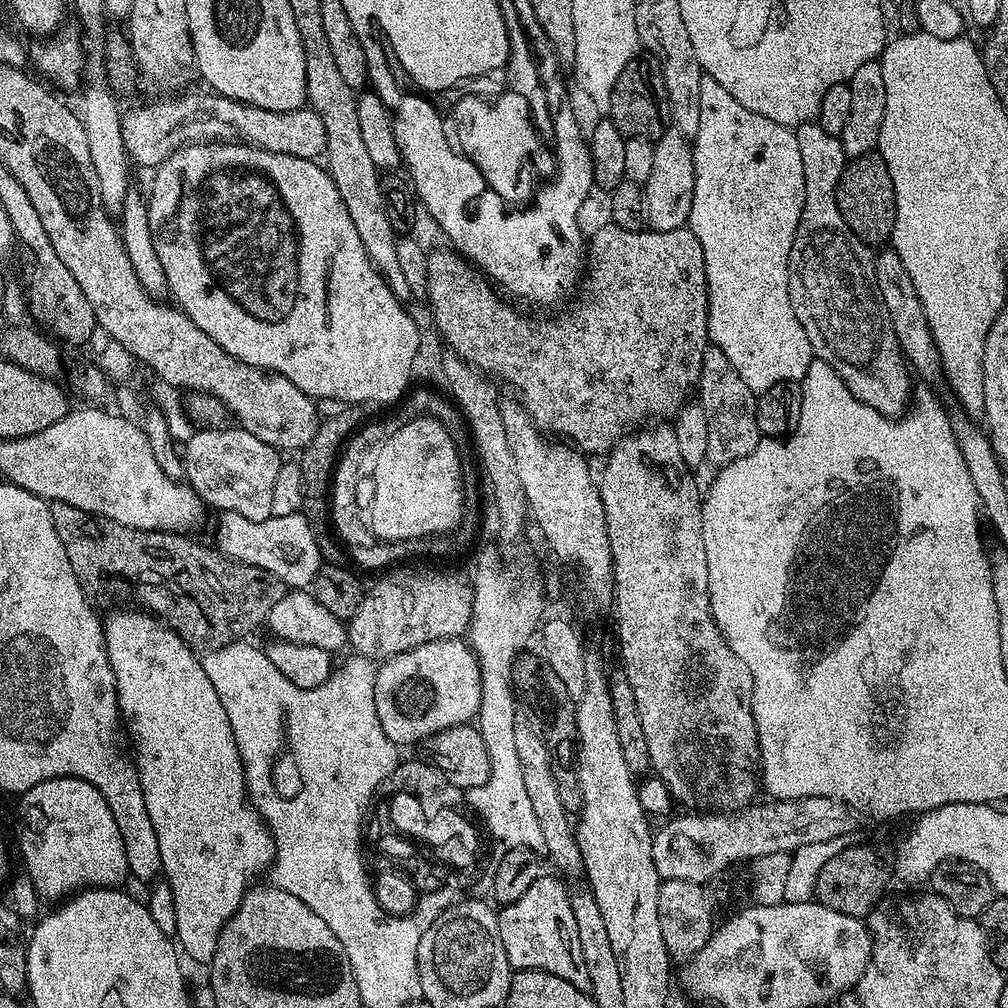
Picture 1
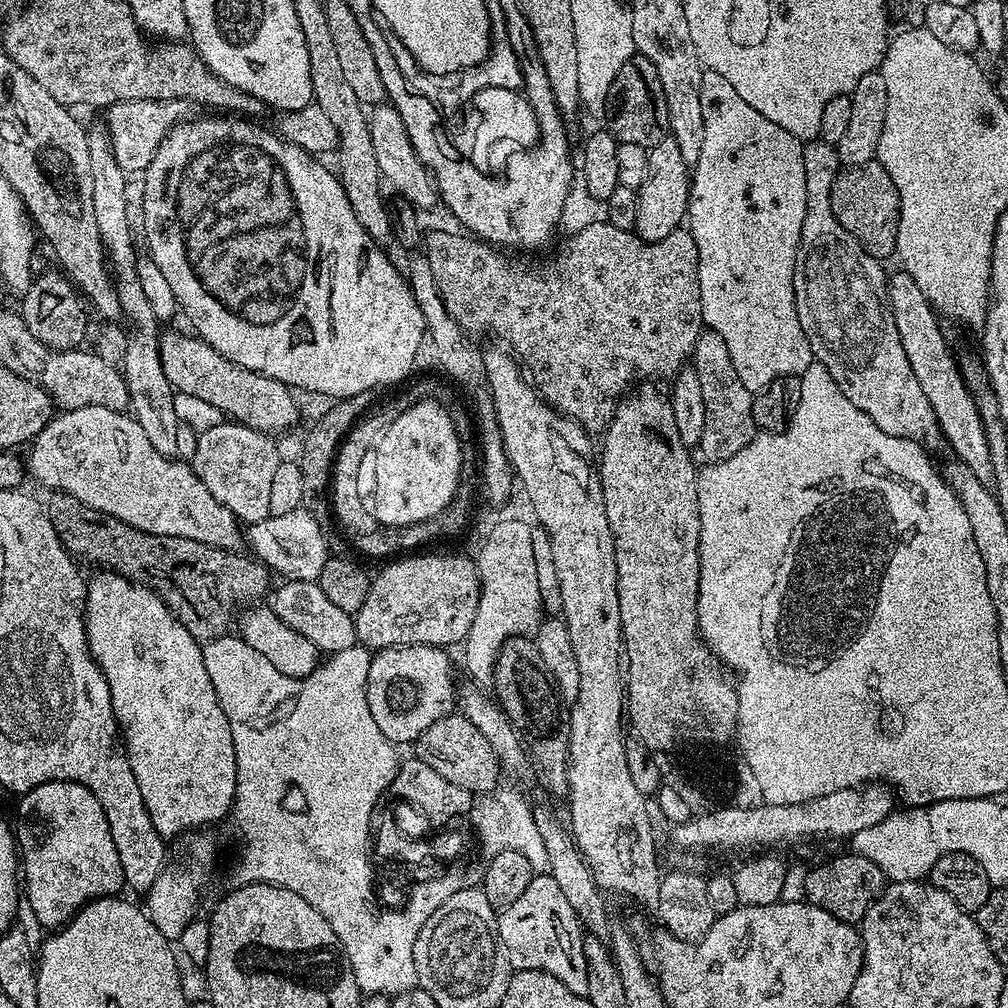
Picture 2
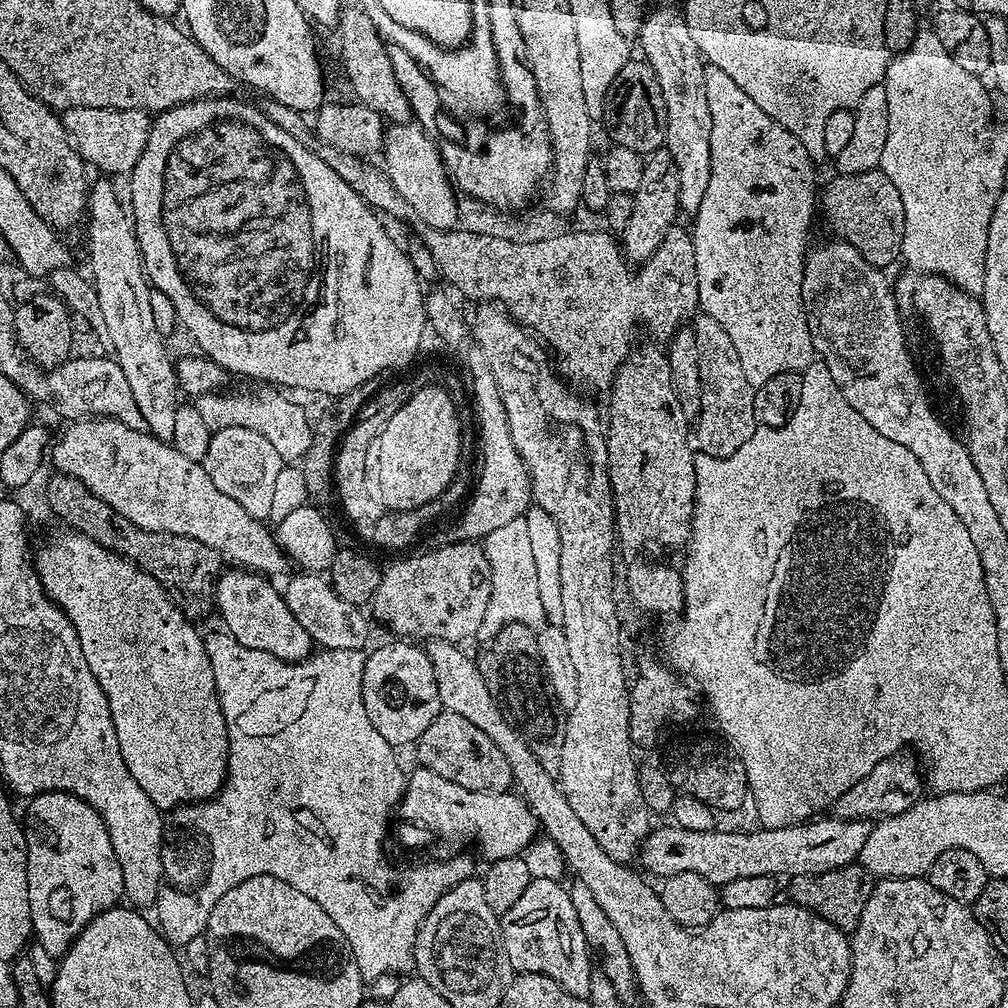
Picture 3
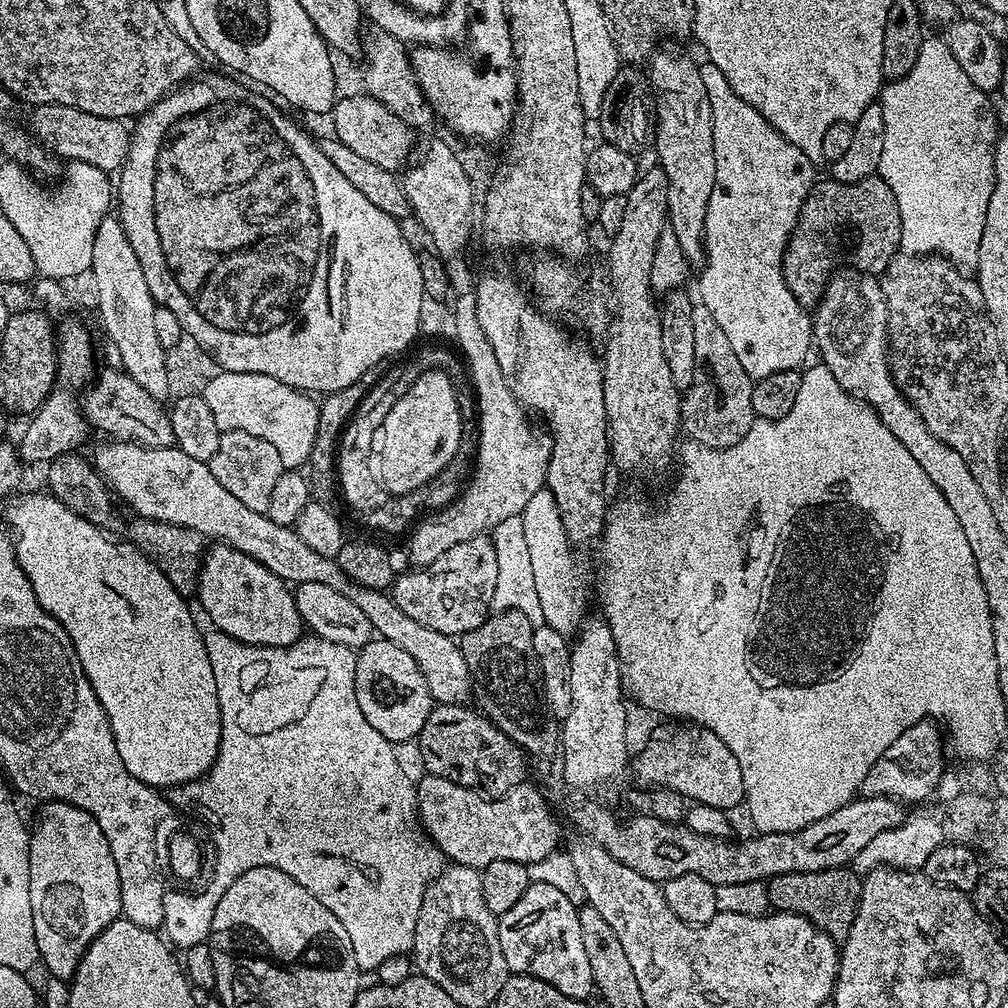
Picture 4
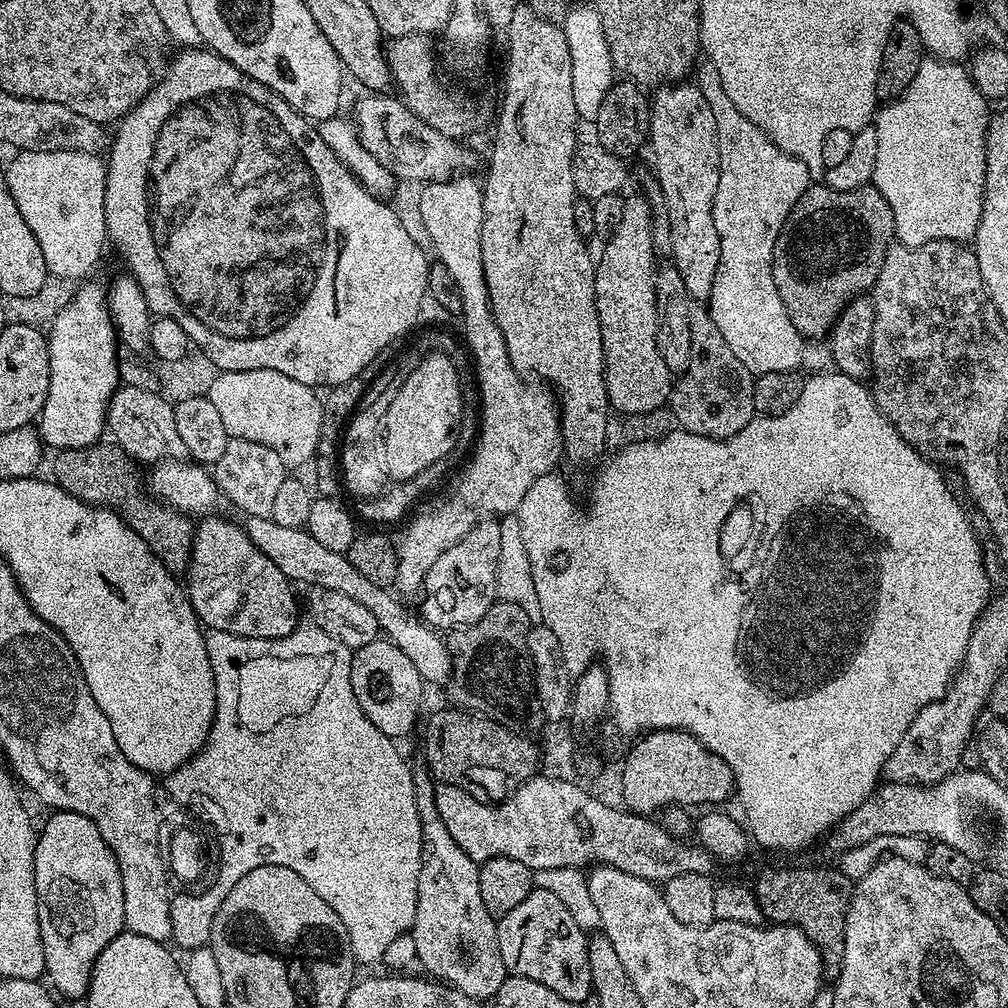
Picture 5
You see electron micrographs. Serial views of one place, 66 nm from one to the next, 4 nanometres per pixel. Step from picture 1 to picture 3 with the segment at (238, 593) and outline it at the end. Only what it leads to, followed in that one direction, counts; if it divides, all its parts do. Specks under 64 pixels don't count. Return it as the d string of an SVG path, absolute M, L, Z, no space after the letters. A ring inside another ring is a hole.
M63 474L53 475L48 484L48 504L61 520L65 529L81 532L91 540L104 544L111 552L134 561L138 567L150 574L171 596L172 601L190 618L197 618L214 604L216 577L222 571L222 558L210 546L202 546L194 538L182 534L151 532L136 528L129 520L122 518L102 498L95 496L78 478Z

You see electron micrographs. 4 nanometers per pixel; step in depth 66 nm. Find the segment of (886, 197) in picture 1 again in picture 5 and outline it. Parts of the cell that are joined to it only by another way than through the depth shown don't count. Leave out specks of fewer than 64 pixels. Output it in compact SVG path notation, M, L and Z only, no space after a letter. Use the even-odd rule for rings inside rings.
M823 182L809 183L786 218L772 258L772 273L779 297L787 306L792 325L802 336L827 337L836 319L844 313L845 306L875 289L882 262L894 243L895 235L894 210L890 210L890 202L882 198L875 184L863 184L858 190L834 190Z

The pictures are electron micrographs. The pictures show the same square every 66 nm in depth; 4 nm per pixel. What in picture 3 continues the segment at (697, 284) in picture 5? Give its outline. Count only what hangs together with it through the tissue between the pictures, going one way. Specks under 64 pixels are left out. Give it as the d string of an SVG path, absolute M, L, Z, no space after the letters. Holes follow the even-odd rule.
M679 7L654 8L640 23L638 43L644 51L641 52L643 59L656 71L658 90L662 90L662 102L666 106L664 147L678 168L680 212L695 214L710 184L710 108L706 106L704 85L706 61L698 46L694 46L694 38L690 38L690 26L684 21L683 11Z

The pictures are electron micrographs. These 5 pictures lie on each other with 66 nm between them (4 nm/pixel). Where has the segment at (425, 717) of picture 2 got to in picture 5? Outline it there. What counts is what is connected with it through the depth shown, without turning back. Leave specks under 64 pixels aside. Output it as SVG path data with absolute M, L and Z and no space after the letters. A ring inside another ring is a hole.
M378 638L353 651L350 682L354 686L354 698L358 698L358 706L362 706L362 714L366 714L382 734L401 738L415 726L420 691L425 691L426 685L418 670L414 670L414 662L410 662L410 658L406 658L391 640Z

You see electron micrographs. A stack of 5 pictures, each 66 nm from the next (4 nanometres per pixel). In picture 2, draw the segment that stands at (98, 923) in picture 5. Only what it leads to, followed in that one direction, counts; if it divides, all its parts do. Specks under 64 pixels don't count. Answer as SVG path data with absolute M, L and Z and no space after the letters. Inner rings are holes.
M46 782L42 786L34 786L34 790L23 793L19 797L20 805L16 808L16 820L14 816L14 835L18 845L18 856L22 861L22 888L26 893L26 908L36 915L36 920L44 928L52 928L48 930L59 930L91 900L98 900L101 896L114 896L125 887L124 875L122 874L122 862L118 858L118 846L114 846L114 838L110 834L110 822L106 818L106 810L102 810L102 802L98 802L98 798L94 798L94 794L90 790L86 790L86 786L82 786L78 782Z

